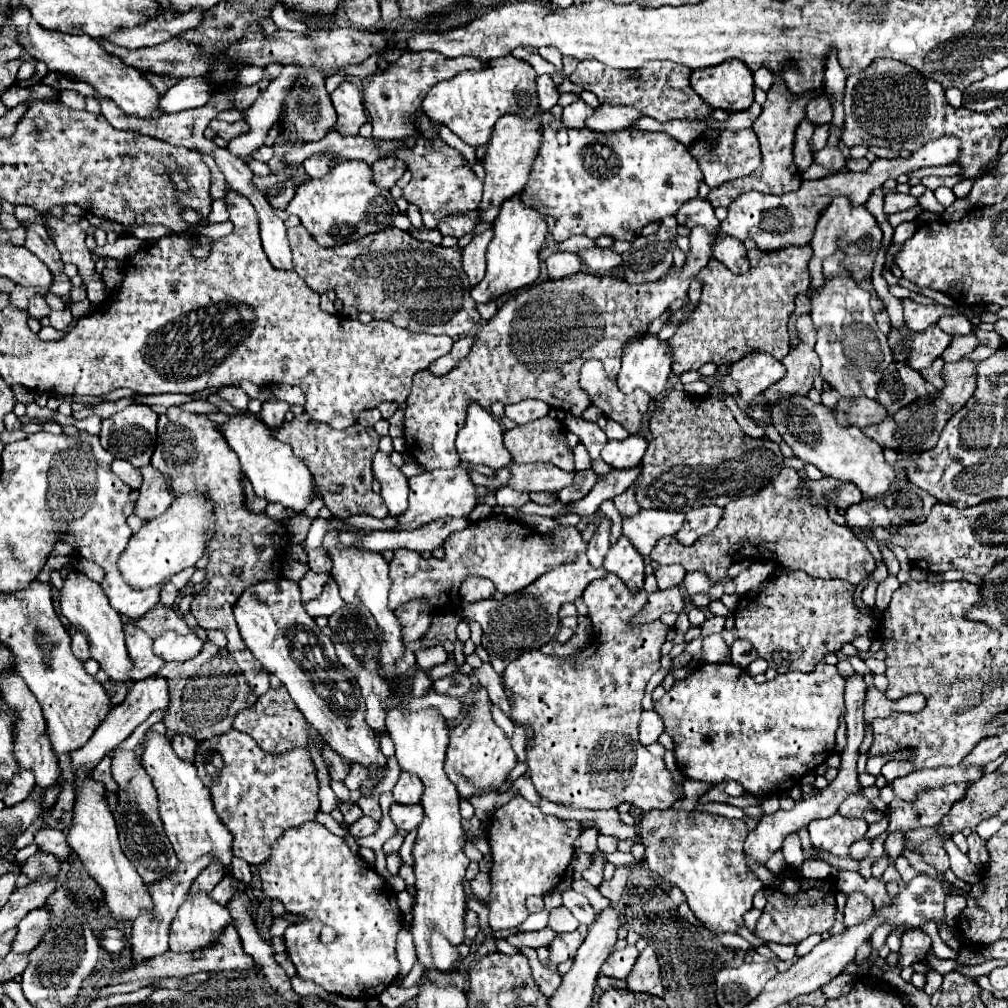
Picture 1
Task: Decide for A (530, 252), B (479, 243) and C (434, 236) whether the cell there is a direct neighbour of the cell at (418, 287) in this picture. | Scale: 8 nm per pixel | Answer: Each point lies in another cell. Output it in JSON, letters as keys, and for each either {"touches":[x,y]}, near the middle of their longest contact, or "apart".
{"A":{"touches":[472,297]},"B":{"touches":[463,269]},"C":{"touches":[422,241]}}

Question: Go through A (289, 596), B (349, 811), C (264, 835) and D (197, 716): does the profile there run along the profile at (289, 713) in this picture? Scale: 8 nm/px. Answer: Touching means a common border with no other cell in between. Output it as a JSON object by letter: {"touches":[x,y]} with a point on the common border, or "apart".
{"A":{"touches":[303,715]},"B":"apart","C":{"touches":[265,749]},"D":{"touches":[242,710]}}

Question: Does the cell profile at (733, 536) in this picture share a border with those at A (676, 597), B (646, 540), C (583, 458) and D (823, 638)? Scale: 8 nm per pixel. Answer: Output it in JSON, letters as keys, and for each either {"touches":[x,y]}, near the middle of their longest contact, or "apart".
{"A":"apart","B":{"touches":[658,540]},"C":"apart","D":{"touches":[825,578]}}

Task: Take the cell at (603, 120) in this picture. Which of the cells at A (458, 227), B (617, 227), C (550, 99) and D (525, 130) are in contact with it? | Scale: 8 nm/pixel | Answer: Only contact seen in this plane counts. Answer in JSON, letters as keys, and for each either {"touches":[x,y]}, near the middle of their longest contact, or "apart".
{"A":"apart","B":{"touches":[607,131]},"C":"apart","D":"apart"}

